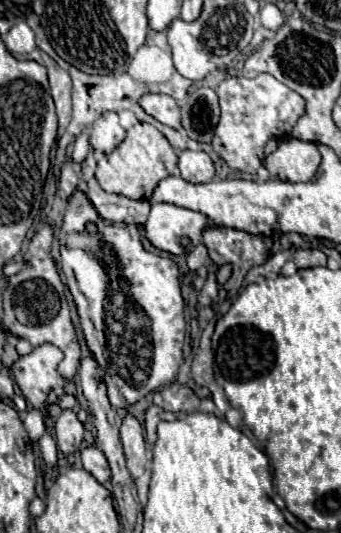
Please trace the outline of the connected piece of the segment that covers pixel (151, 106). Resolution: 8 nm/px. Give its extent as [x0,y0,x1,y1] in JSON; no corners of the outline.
[138,94,182,128]

